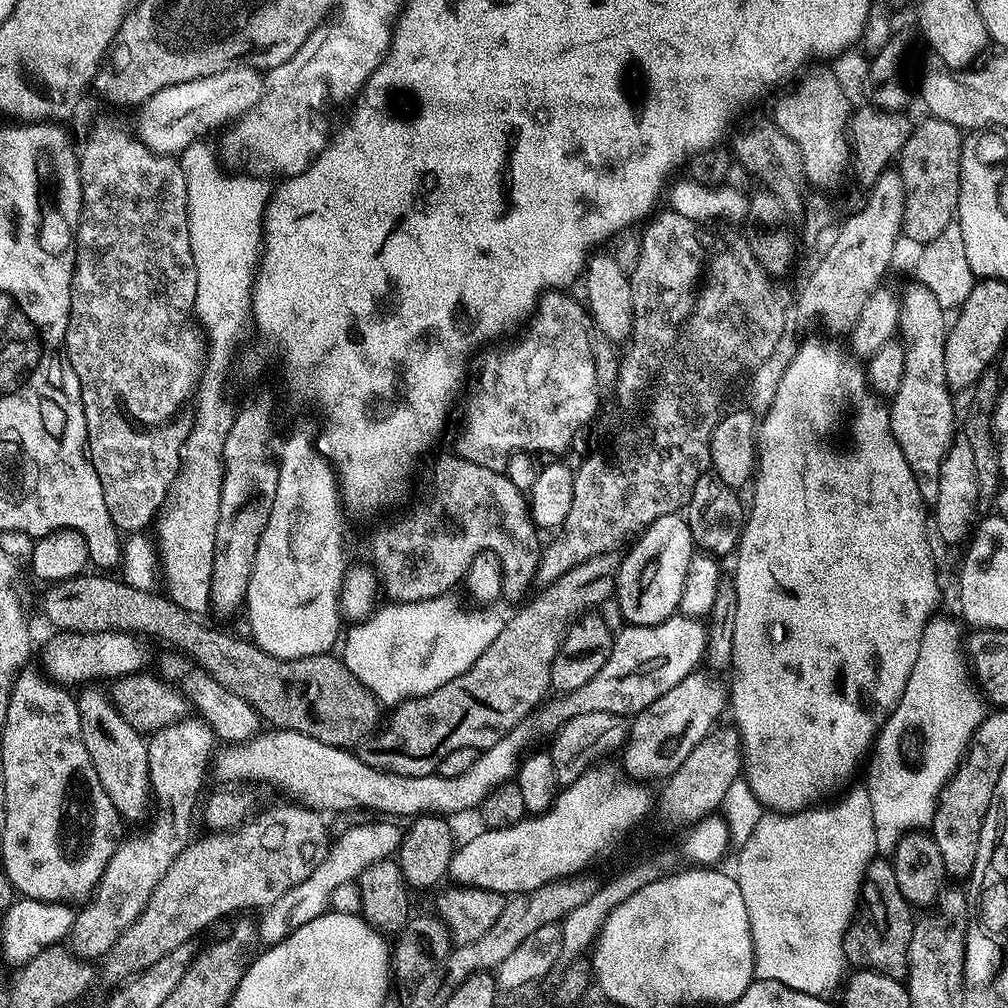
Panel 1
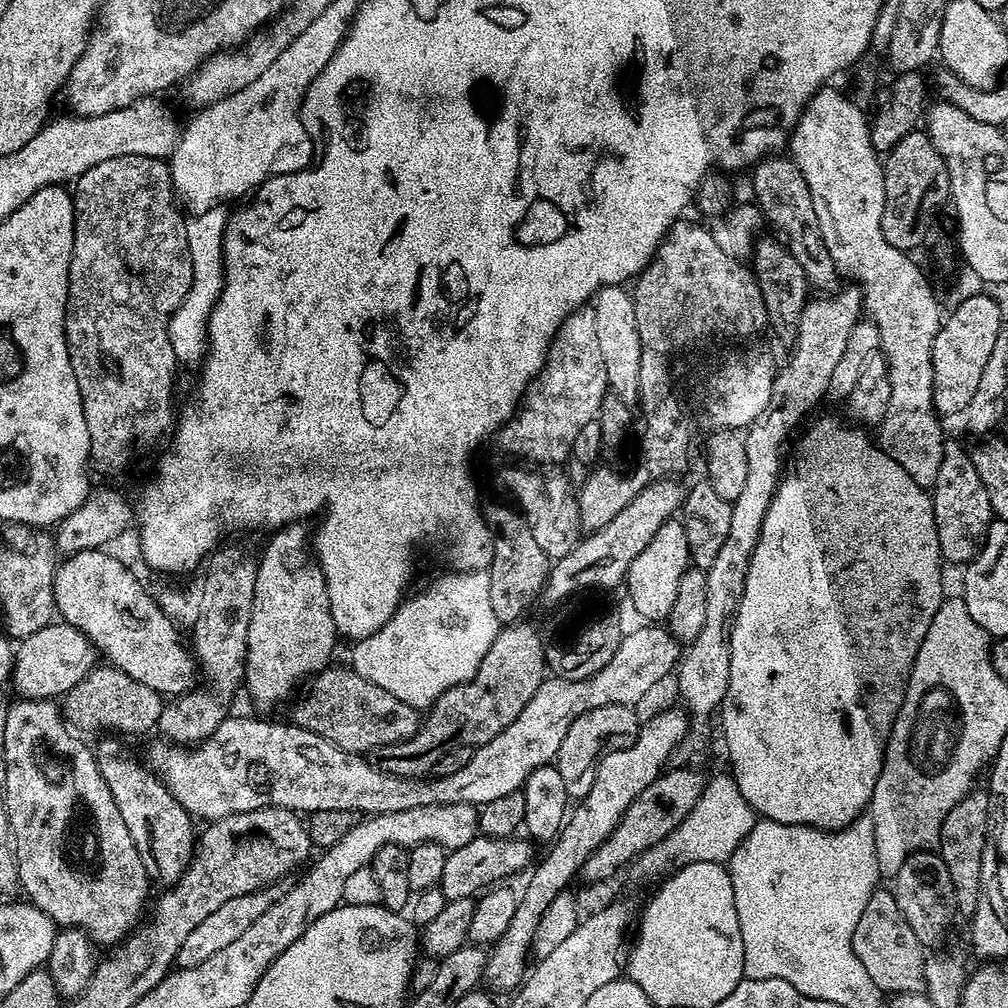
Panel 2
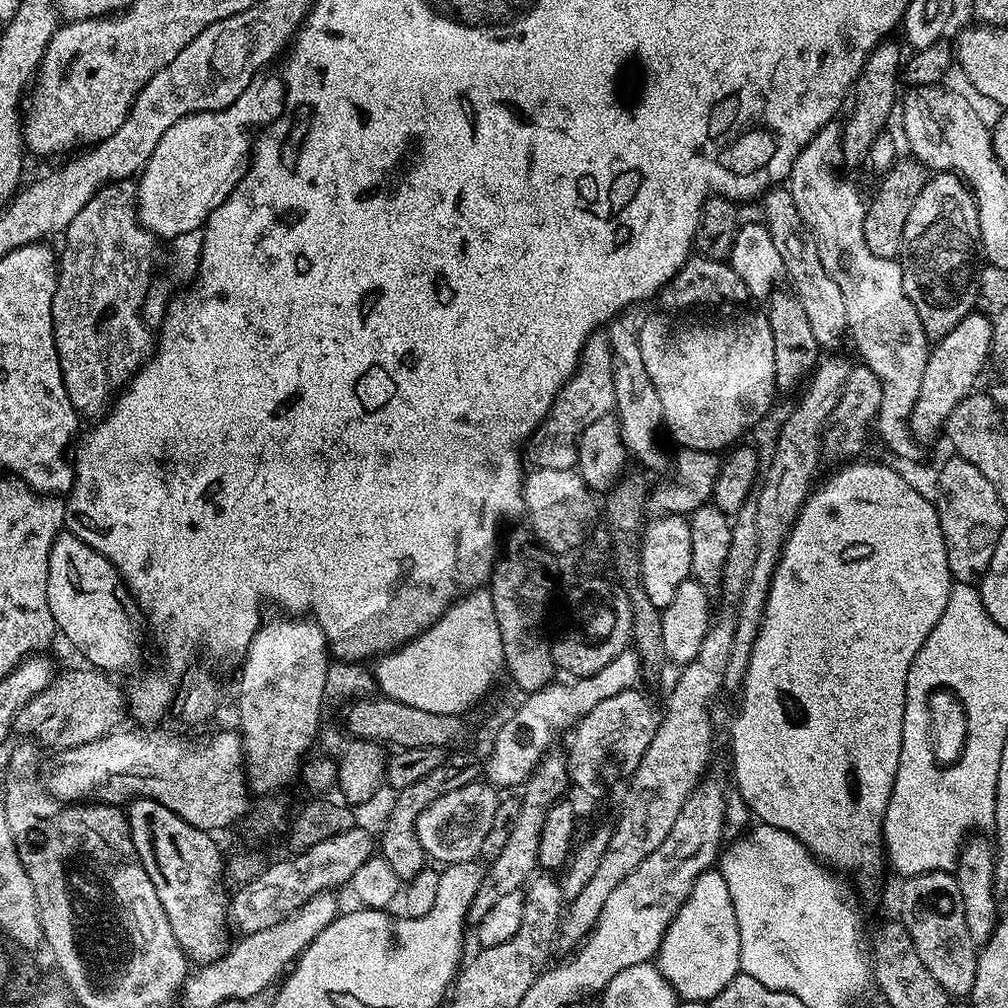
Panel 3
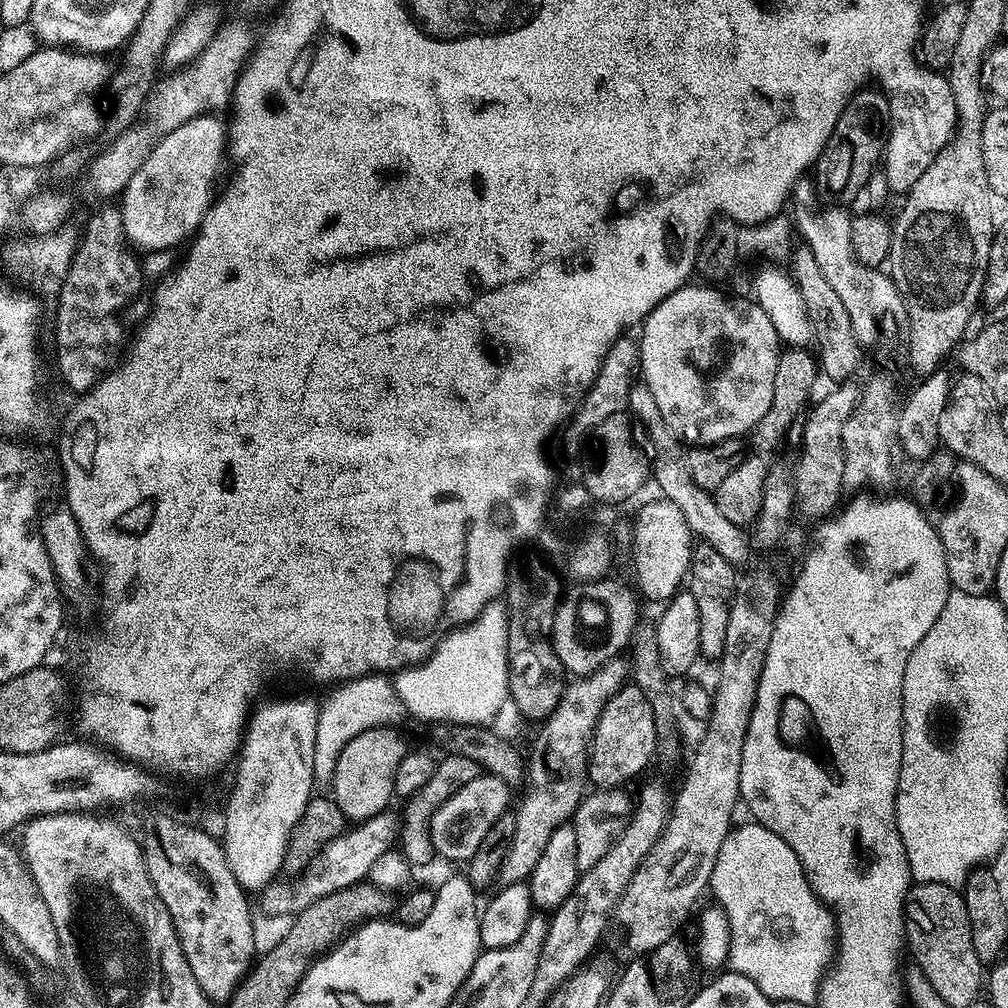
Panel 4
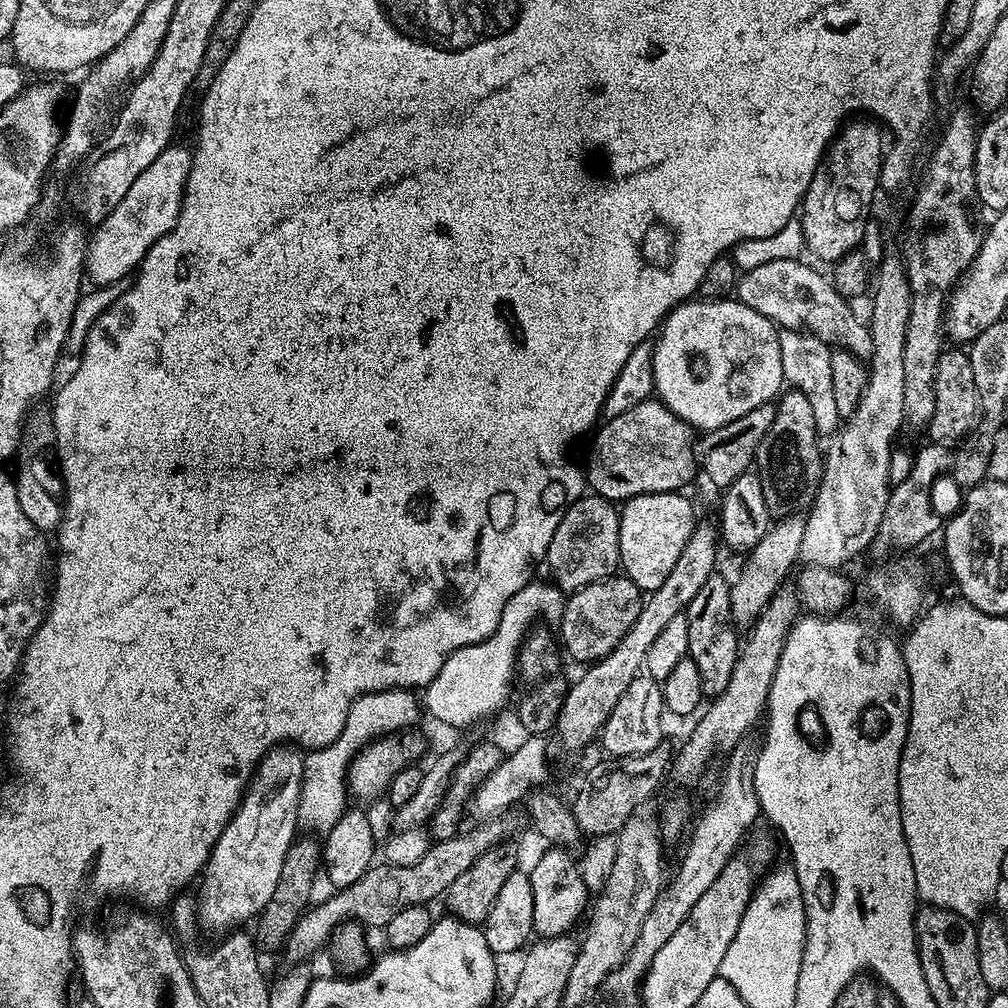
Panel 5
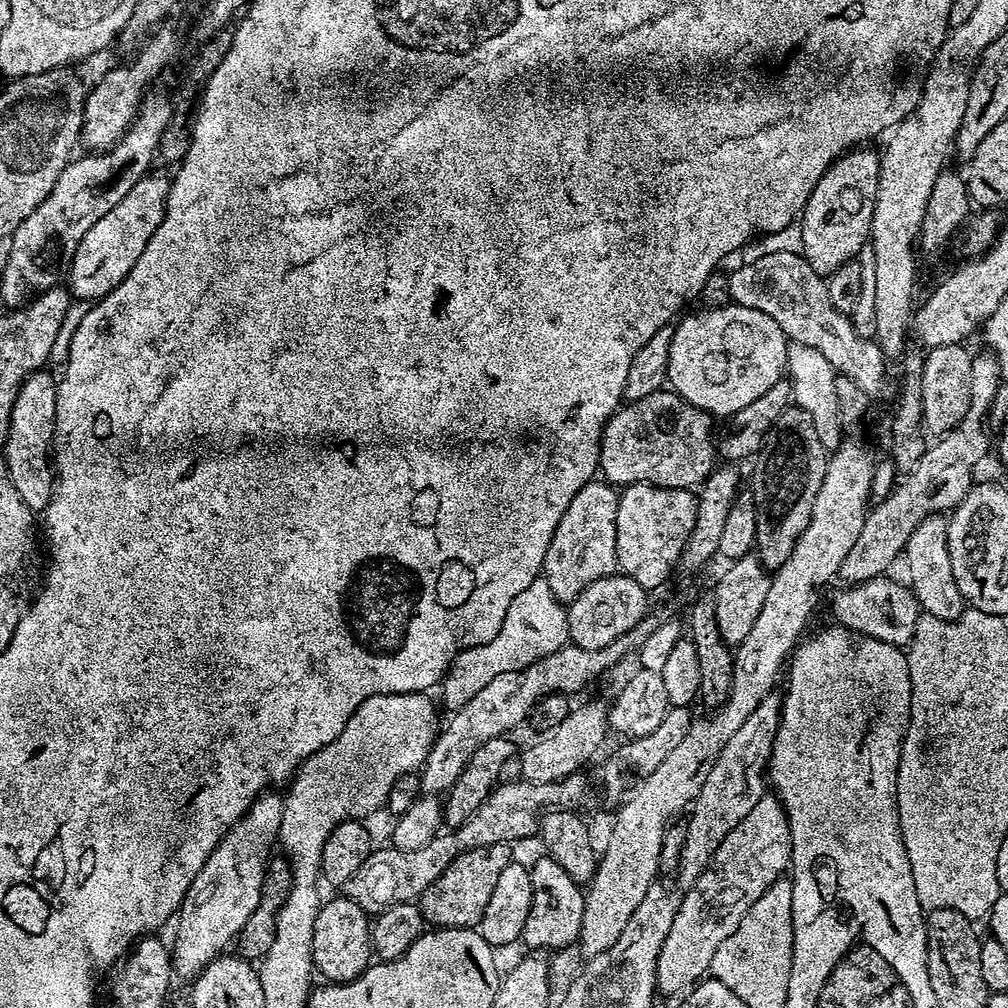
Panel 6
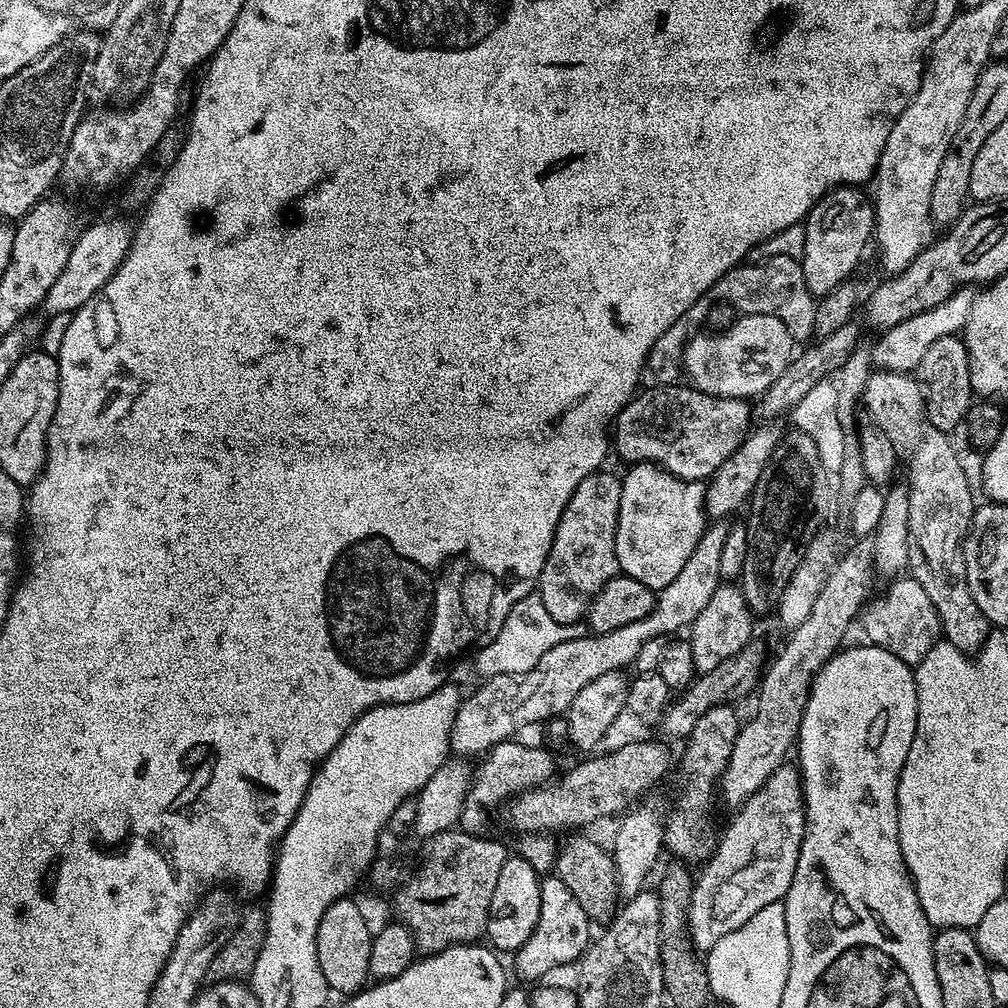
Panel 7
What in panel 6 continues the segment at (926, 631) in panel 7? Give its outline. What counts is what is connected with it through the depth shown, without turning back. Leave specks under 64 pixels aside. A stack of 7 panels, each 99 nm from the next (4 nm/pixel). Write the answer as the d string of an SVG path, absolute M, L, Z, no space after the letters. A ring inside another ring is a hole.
M885 574L855 586L844 586L846 588L832 600L832 612L843 627L851 628L862 636L907 646L916 637L916 627L922 615L920 599L907 583L899 584L890 577Z

